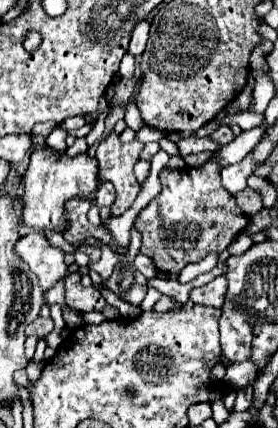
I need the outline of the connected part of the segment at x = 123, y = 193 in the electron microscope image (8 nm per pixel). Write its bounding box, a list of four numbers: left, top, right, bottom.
[97,132,143,217]

